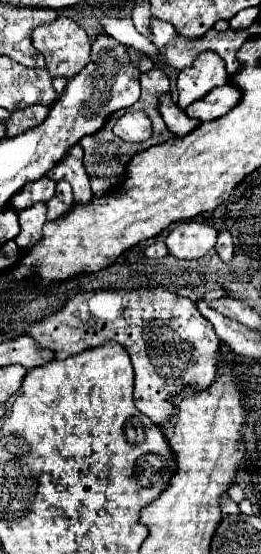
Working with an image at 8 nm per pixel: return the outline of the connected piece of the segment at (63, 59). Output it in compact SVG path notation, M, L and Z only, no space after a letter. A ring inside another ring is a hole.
M59 17L51 25L33 31L33 45L43 53L51 77L75 77L91 55L91 39L73 19Z

